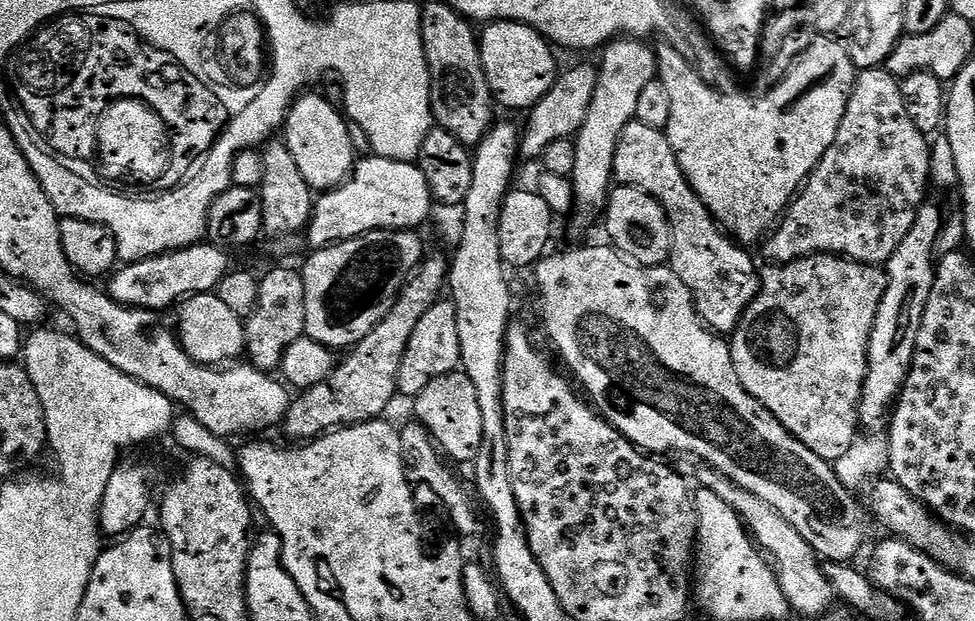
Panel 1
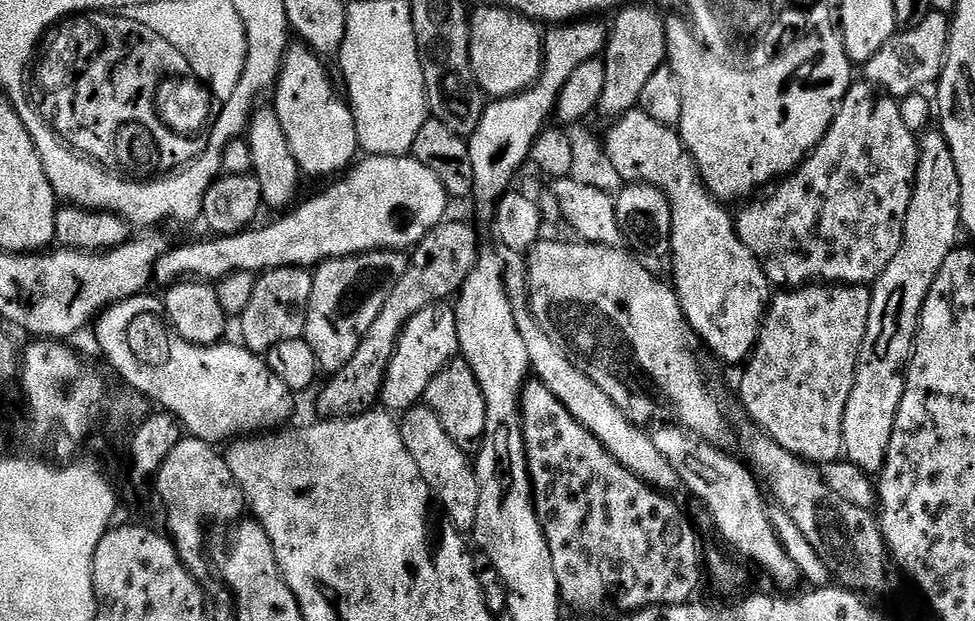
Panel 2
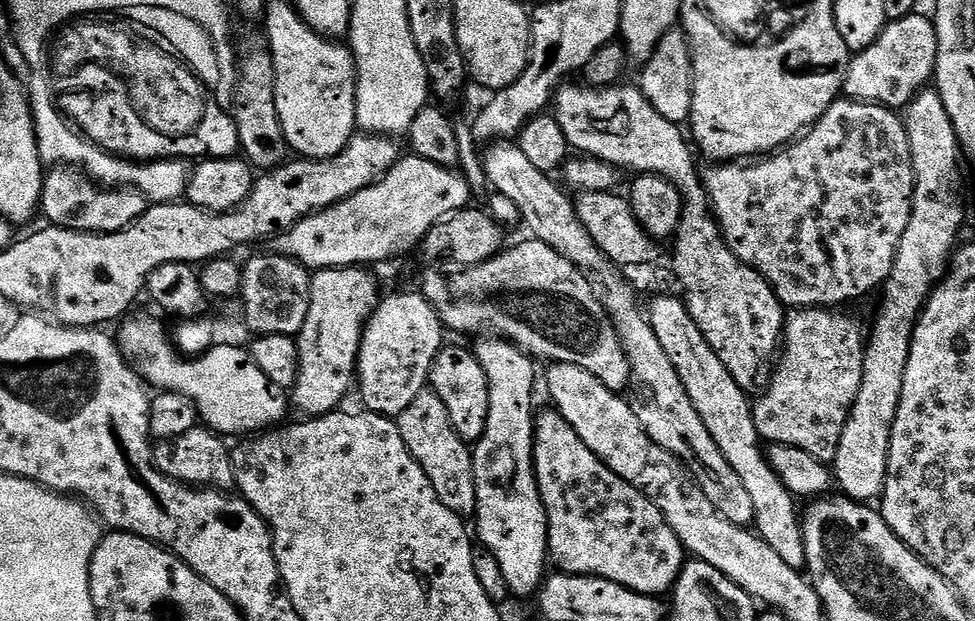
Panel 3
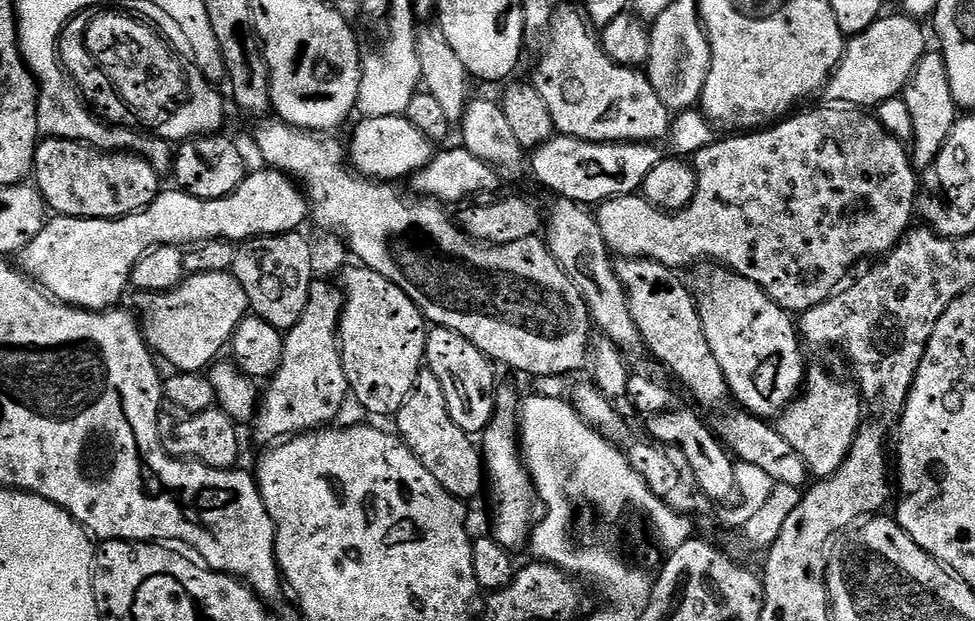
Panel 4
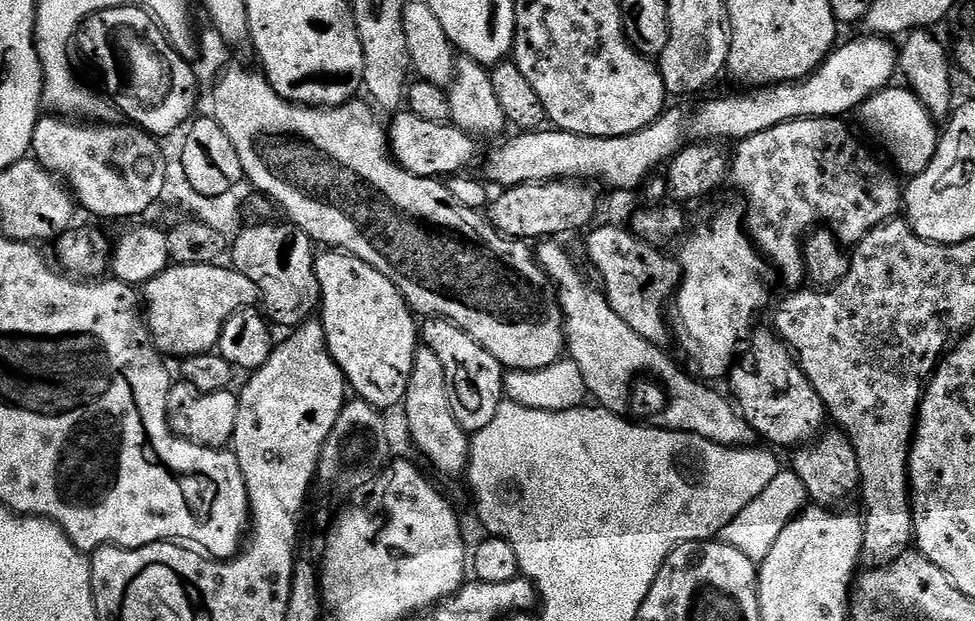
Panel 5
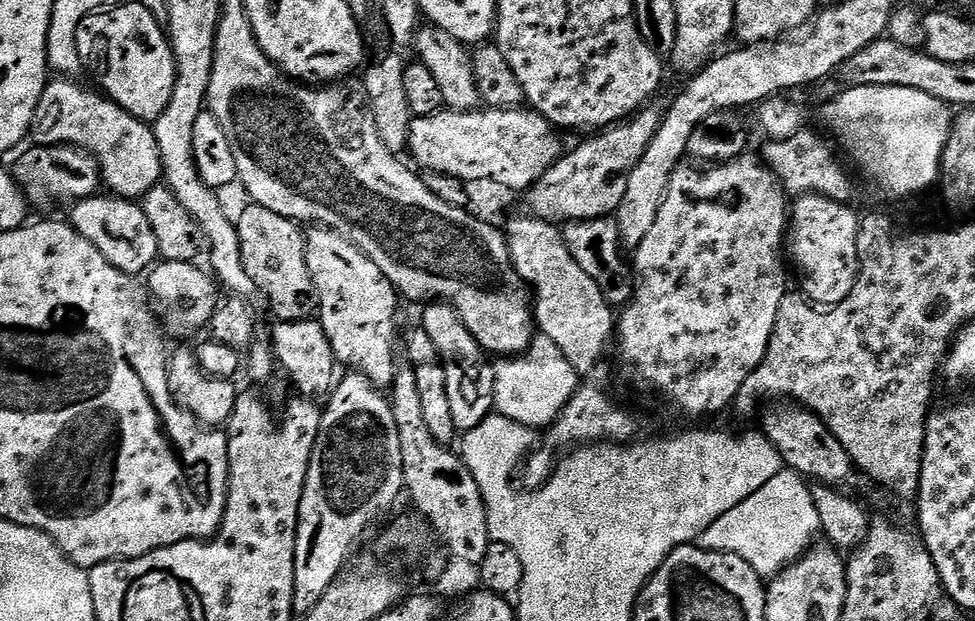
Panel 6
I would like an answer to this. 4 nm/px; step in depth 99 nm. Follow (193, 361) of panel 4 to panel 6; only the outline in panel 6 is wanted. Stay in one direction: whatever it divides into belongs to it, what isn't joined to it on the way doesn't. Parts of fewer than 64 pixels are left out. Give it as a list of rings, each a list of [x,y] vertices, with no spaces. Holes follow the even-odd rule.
[[[159,261],[146,278],[150,304],[167,337],[188,338],[211,323],[220,303],[217,281],[195,263]]]

